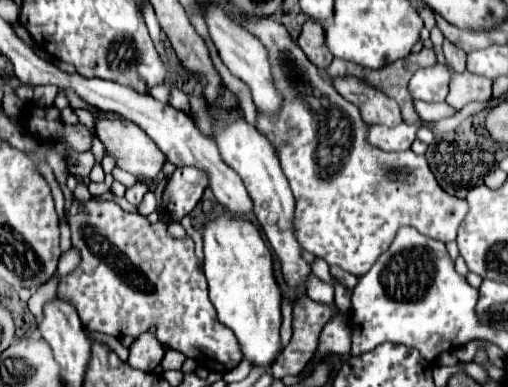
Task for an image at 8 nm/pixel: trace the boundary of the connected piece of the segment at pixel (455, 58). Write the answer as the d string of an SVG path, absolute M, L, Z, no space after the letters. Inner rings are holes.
M449 40L443 42L443 54L445 54L445 60L447 64L455 70L455 72L463 72L465 70L465 64L463 64L463 50L453 46Z

